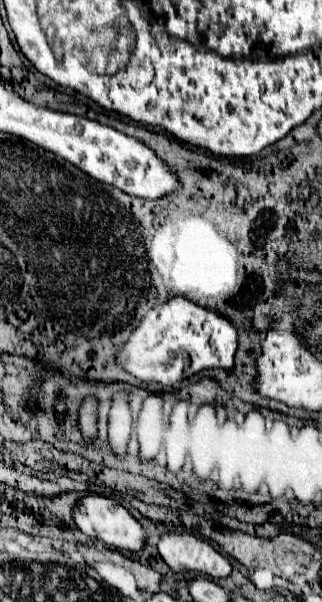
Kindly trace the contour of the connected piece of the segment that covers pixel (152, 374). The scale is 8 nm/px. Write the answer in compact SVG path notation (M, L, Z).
M172 298L166 304L152 308L132 330L126 344L120 344L116 362L128 374L144 384L160 384L172 388L176 382L208 370L208 368L232 368L234 352L238 348L236 328L220 314L202 308L186 298Z

